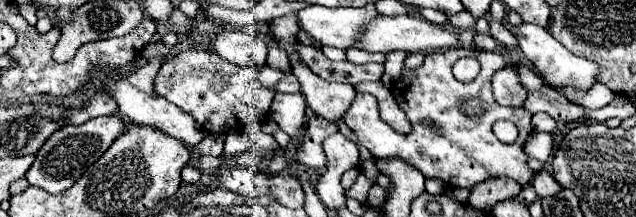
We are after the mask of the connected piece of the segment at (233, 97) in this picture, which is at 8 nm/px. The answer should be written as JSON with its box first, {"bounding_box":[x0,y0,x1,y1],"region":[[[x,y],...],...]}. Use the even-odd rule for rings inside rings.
{"bounding_box":[154,49,274,135],"region":[[[190,49],[176,53],[162,63],[154,79],[154,91],[178,105],[182,111],[190,113],[196,123],[204,127],[204,131],[226,135],[228,131],[244,131],[248,123],[268,117],[274,91],[260,83],[258,71],[260,67],[232,65],[216,53]]]}

